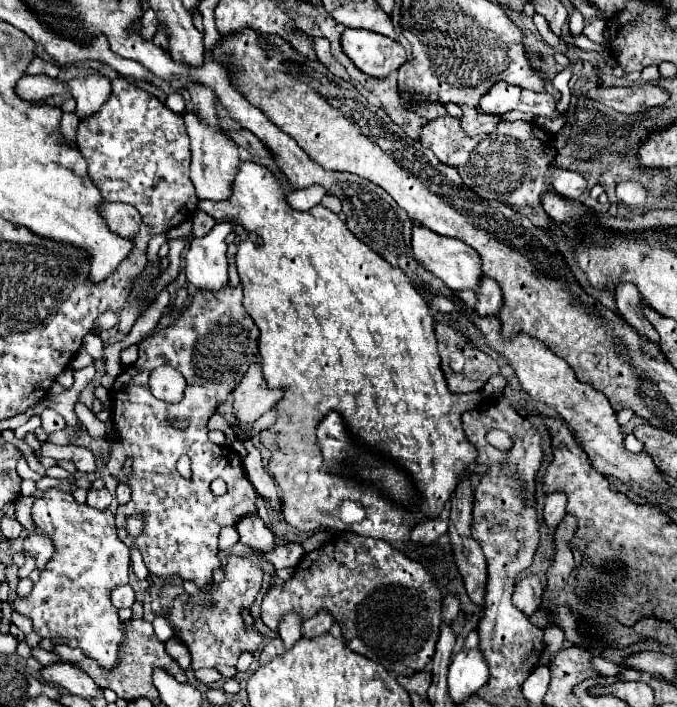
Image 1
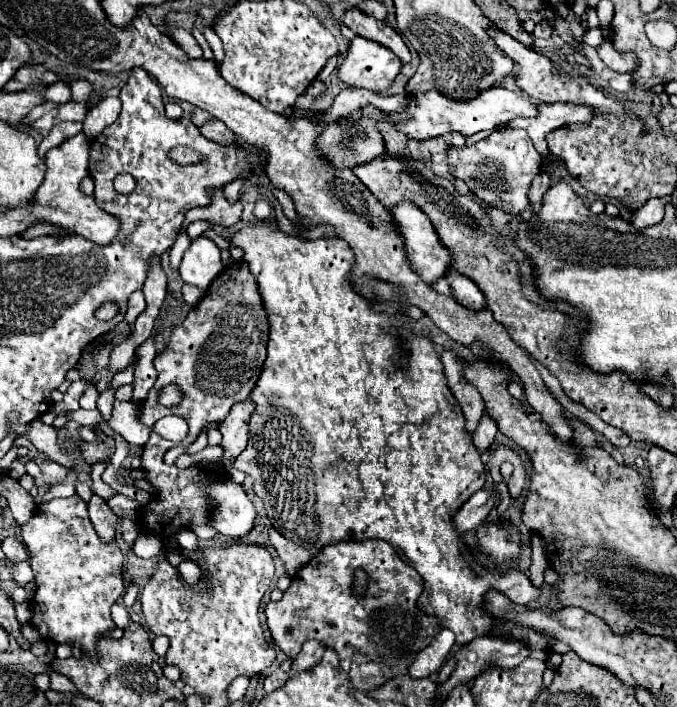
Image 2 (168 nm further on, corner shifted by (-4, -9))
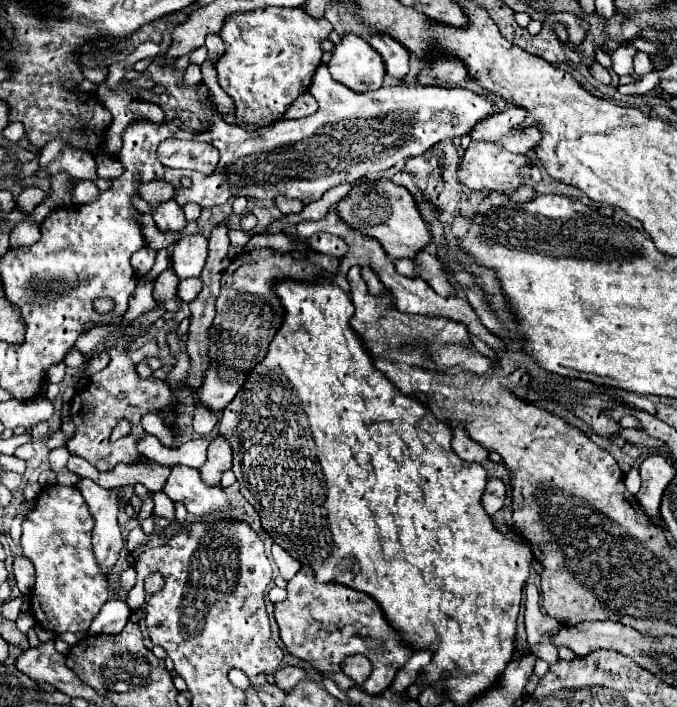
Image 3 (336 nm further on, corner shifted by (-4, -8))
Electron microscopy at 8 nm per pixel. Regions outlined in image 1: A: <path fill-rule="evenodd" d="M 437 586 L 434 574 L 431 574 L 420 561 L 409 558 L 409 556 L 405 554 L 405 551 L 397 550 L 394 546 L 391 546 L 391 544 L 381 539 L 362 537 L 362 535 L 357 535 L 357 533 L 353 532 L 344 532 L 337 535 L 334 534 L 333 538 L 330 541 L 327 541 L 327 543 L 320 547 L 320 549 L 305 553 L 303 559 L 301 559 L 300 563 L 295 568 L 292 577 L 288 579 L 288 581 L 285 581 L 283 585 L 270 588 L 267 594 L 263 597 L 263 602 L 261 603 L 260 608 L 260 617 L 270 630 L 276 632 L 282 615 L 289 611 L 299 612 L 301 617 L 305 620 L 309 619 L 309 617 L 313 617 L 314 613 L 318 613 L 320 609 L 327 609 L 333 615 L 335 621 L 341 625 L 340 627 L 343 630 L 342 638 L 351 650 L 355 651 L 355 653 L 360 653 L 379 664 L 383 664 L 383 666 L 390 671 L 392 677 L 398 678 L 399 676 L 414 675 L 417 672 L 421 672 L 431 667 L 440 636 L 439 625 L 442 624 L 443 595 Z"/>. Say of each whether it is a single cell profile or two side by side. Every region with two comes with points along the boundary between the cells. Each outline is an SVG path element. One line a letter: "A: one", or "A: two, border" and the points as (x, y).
A: one

